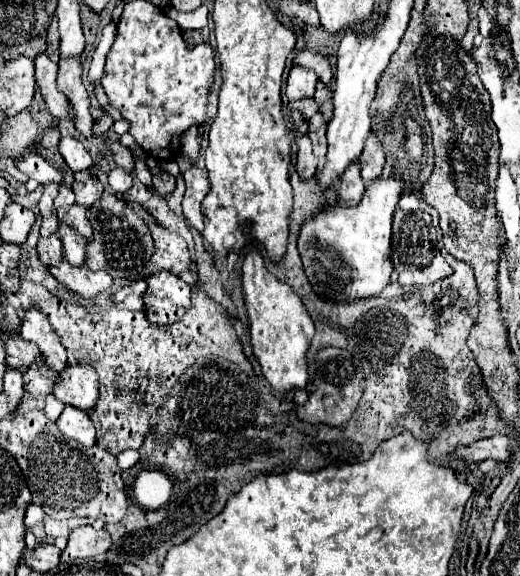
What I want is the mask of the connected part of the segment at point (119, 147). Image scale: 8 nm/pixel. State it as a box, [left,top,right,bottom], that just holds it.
[106,139,134,171]

